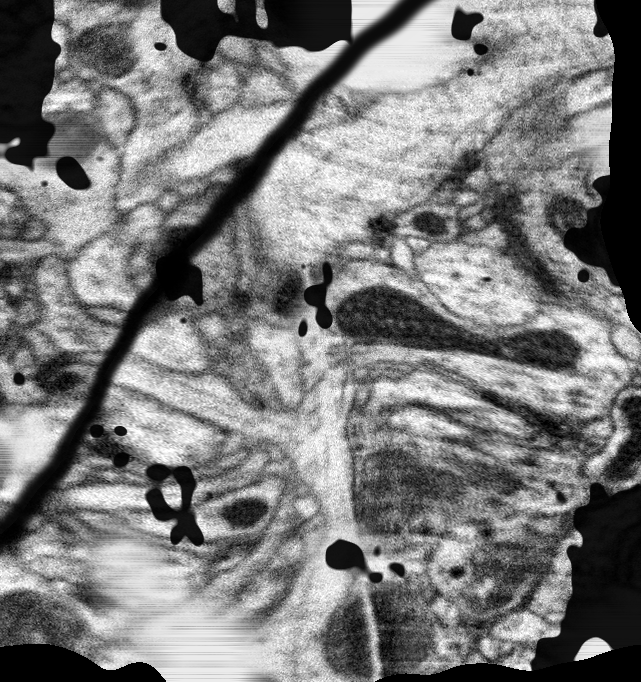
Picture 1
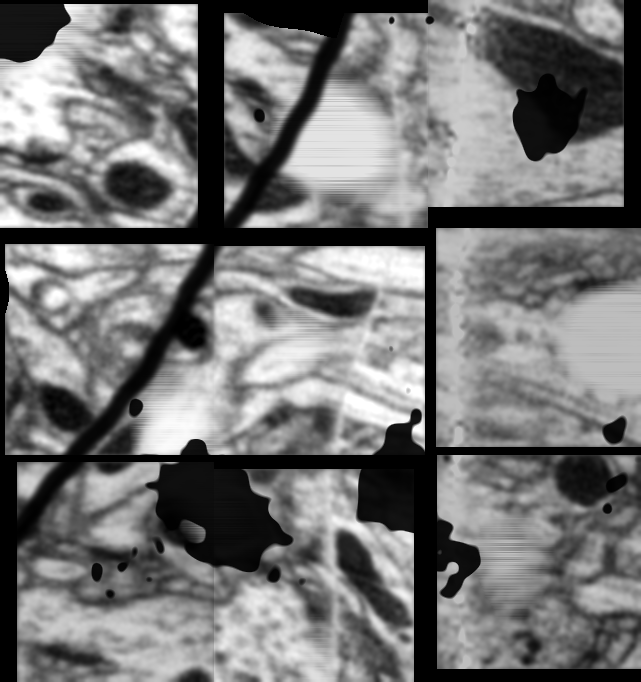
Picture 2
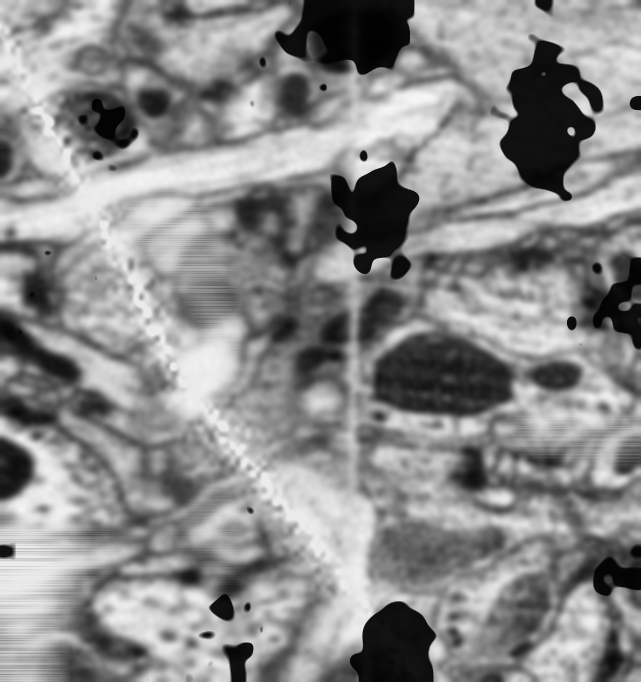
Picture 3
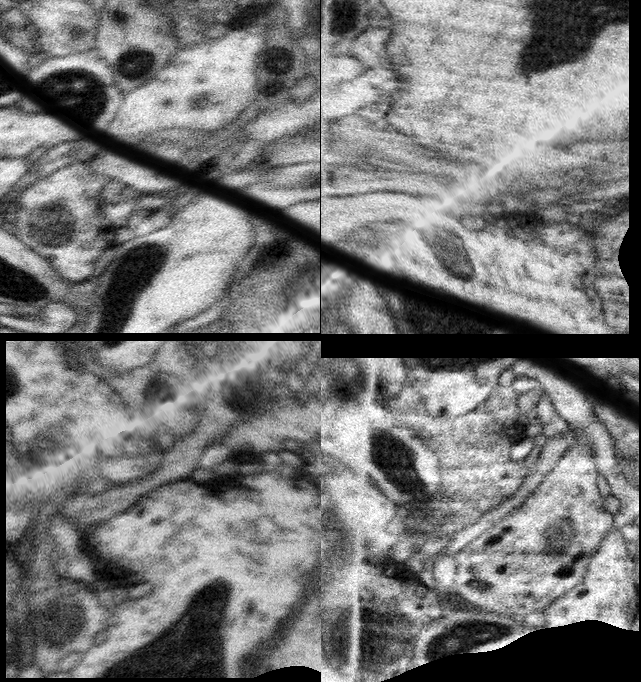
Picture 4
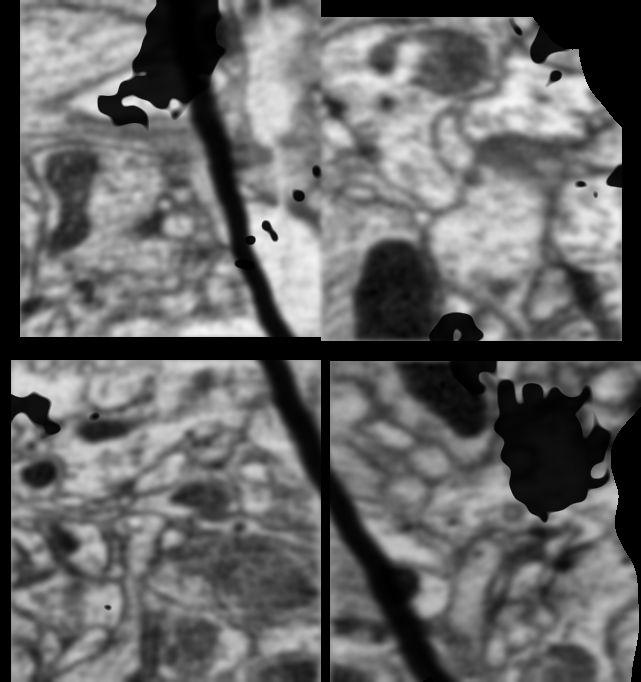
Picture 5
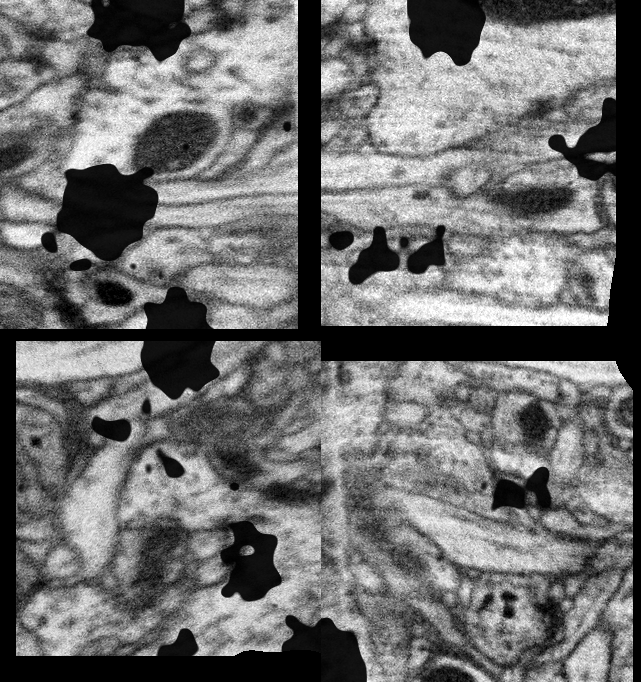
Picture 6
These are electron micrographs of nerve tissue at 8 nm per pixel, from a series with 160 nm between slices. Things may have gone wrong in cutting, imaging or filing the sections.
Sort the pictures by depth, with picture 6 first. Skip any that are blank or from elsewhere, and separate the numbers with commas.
6, 2, 4, 3, 1, 5

